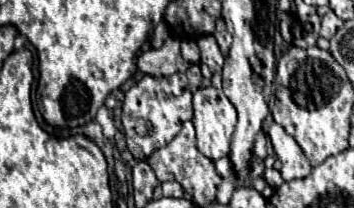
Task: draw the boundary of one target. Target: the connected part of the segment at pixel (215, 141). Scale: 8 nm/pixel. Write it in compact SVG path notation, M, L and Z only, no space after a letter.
M200 87L194 93L194 119L198 151L212 161L230 155L236 125L236 109L216 87Z

